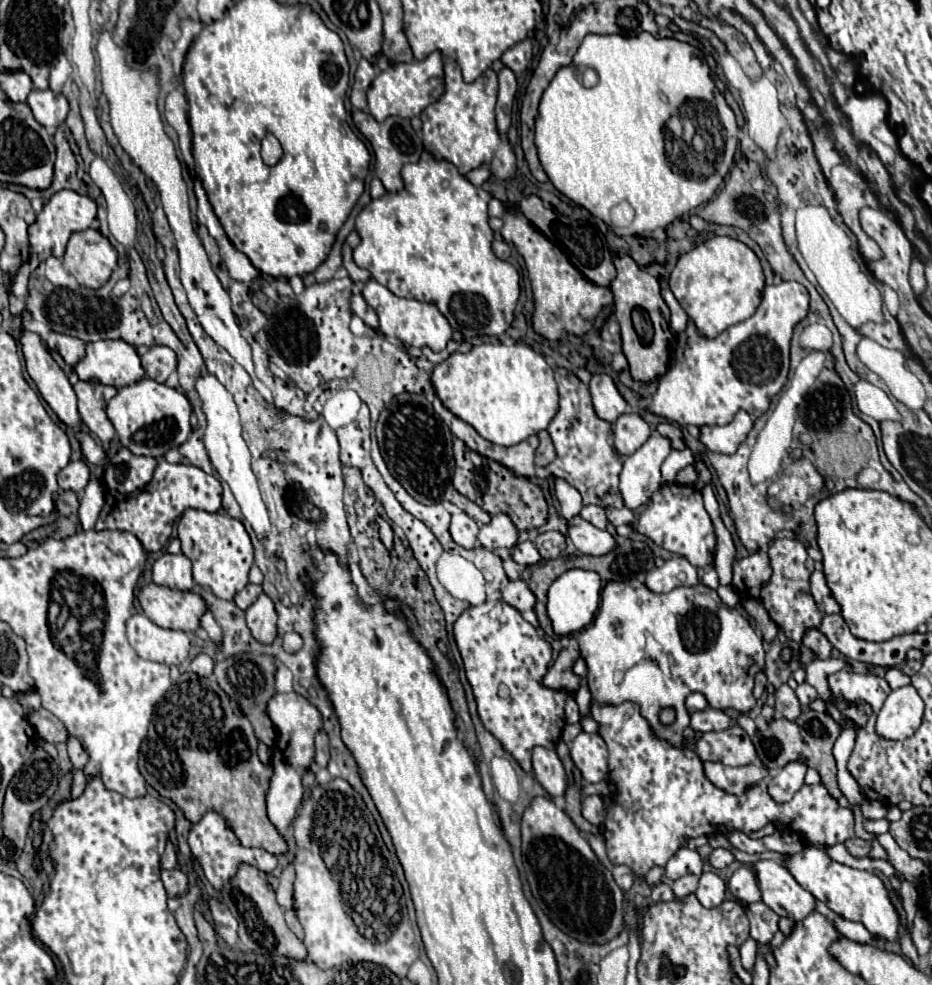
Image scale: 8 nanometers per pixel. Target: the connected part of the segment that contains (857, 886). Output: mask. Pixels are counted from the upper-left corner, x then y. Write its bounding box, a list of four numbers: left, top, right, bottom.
[786,847,900,943]

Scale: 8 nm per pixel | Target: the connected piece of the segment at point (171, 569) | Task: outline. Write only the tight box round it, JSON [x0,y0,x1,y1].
[152,553,194,591]

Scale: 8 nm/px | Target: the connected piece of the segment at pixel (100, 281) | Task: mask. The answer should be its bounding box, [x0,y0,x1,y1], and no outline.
[64,229,116,289]

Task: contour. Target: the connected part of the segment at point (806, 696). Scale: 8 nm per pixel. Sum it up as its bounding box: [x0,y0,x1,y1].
[796,683,818,707]

